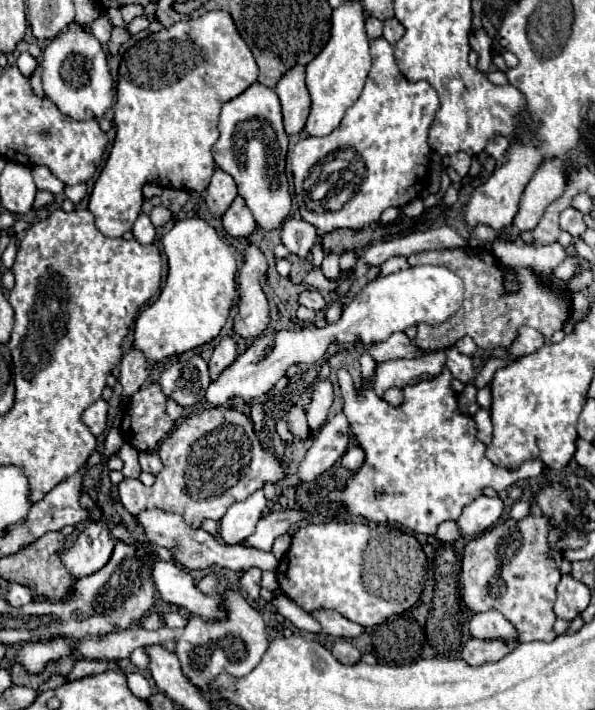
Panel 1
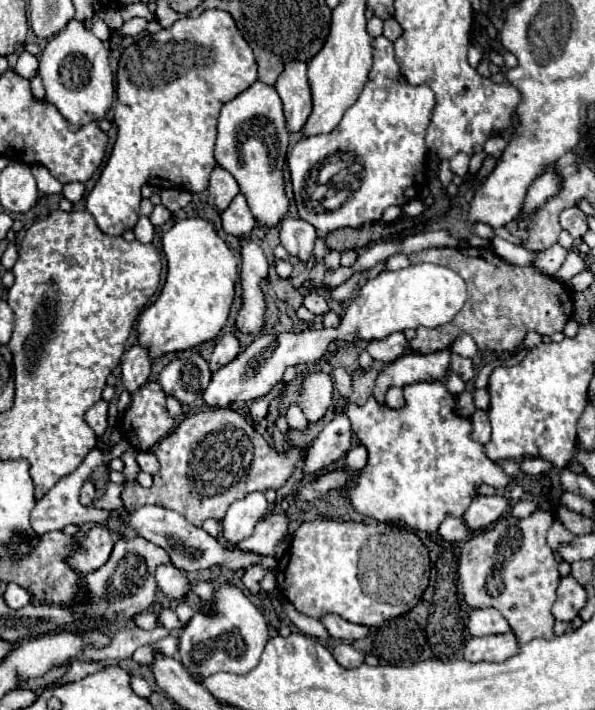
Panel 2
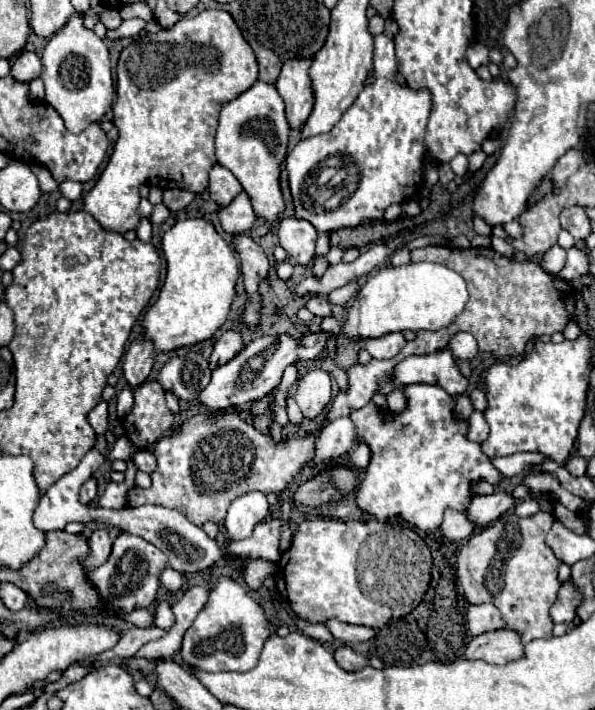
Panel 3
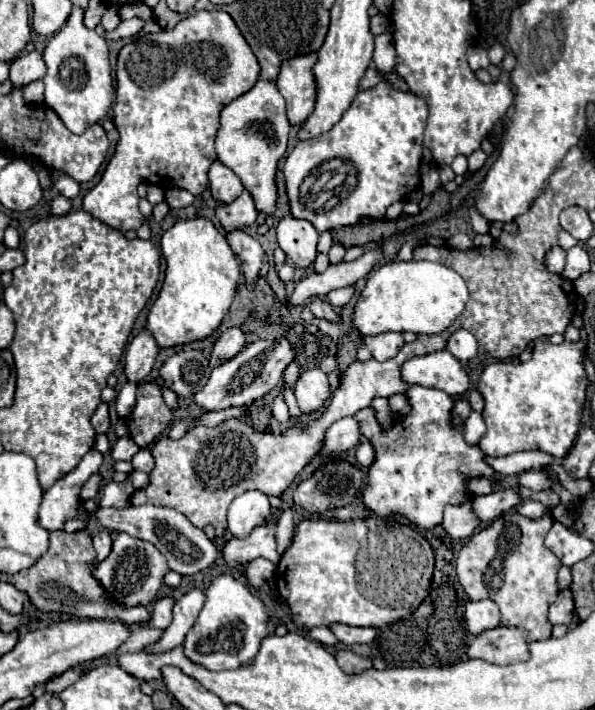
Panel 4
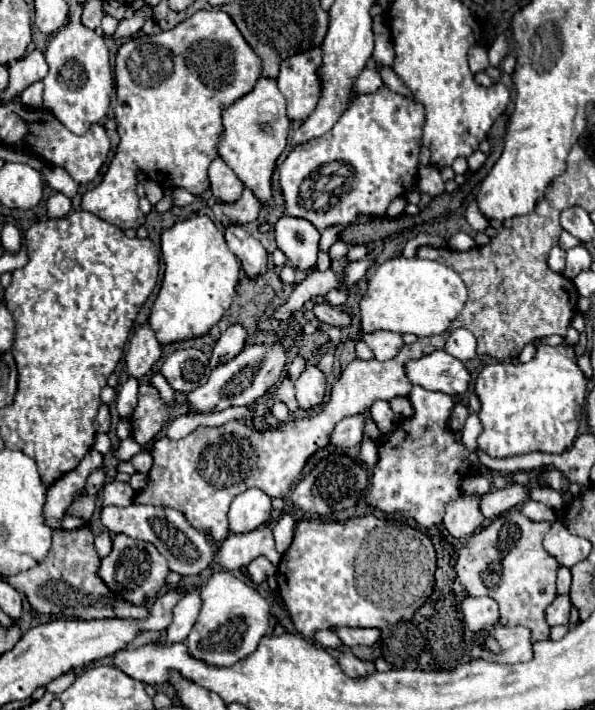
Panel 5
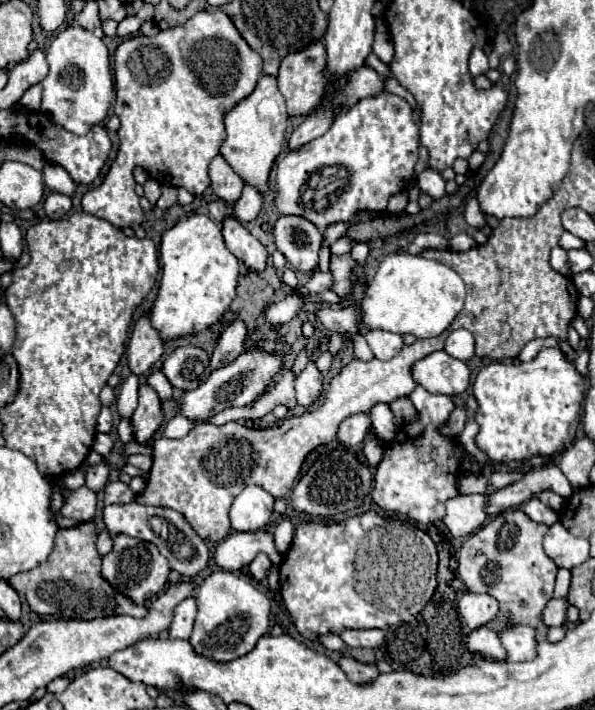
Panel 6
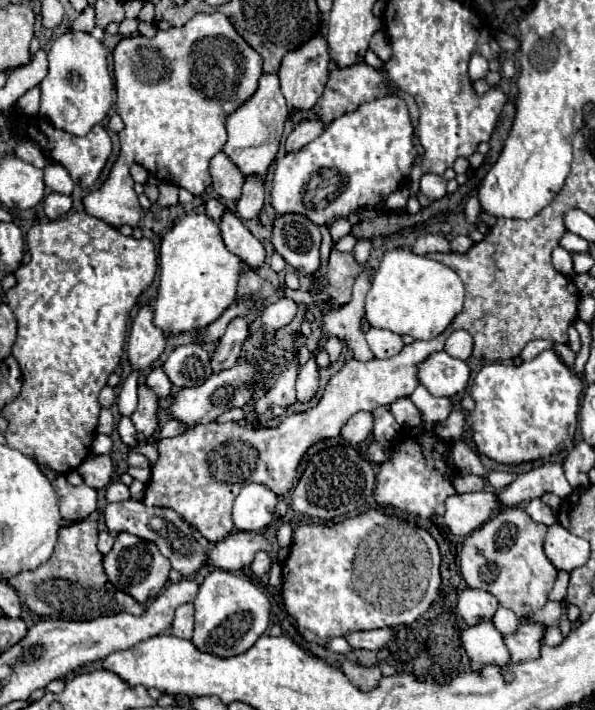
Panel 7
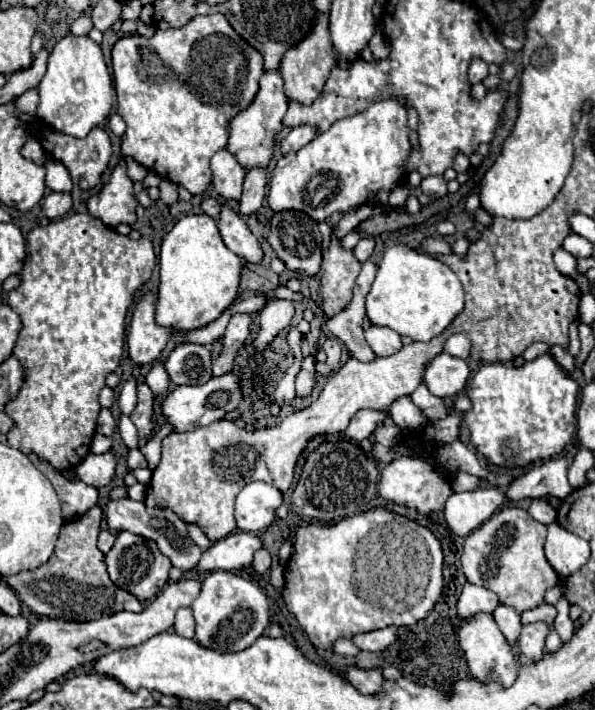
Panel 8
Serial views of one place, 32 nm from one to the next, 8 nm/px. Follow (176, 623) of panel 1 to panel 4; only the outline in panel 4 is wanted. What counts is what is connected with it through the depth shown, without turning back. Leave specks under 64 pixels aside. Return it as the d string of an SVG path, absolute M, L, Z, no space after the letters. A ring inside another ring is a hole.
M164 596L160 600L156 600L154 610L150 620L146 622L148 628L158 628L158 630L166 630L172 622L172 606L174 606L174 598L172 596Z

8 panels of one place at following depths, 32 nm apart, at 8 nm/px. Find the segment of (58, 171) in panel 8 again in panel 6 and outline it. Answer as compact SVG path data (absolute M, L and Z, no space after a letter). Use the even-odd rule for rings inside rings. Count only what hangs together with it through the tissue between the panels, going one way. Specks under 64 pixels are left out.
M46 164L42 172L44 172L44 182L46 182L46 186L50 190L60 192L60 194L66 194L66 196L72 196L74 194L76 184L72 182L70 174L62 166L58 166L58 164Z

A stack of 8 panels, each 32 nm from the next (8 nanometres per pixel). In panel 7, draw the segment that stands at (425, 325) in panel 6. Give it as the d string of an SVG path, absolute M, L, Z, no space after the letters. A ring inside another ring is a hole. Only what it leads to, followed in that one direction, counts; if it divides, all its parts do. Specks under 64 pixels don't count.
M392 248L384 254L376 270L372 288L366 294L366 320L374 328L388 328L400 336L410 334L414 340L430 340L446 330L446 326L462 312L462 304L464 284L452 268L444 266L442 262L430 260L428 256L418 256L408 248Z

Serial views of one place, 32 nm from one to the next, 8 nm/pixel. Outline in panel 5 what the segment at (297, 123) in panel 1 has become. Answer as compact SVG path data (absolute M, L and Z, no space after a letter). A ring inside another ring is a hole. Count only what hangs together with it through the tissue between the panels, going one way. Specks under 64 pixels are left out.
M310 48L308 52L300 52L296 56L288 56L288 60L282 60L276 80L282 96L286 98L290 120L304 120L314 112L322 90L318 76L320 64L320 48Z

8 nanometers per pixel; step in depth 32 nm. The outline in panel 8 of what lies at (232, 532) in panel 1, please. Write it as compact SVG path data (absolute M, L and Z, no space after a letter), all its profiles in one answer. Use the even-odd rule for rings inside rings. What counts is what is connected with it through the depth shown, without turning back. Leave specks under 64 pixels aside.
M250 482L242 488L236 498L236 522L244 532L260 532L268 528L274 518L278 506L284 502L284 494L272 484Z

